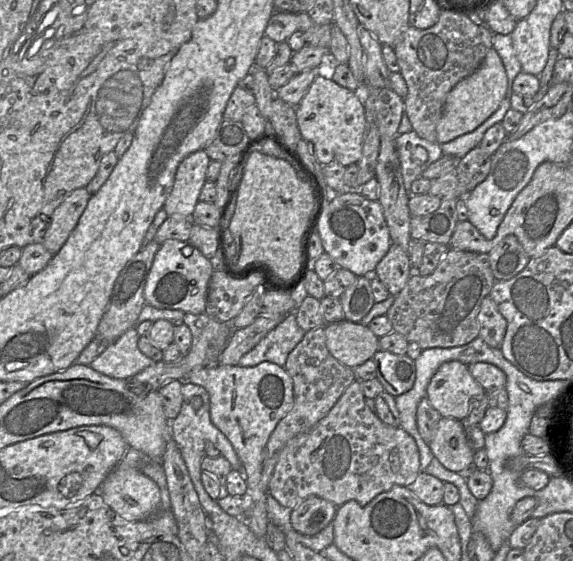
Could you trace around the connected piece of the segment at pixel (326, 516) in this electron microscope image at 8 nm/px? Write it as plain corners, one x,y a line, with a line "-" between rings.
312,495
291,510
290,523
301,534
315,535
333,521
336,511
332,502

